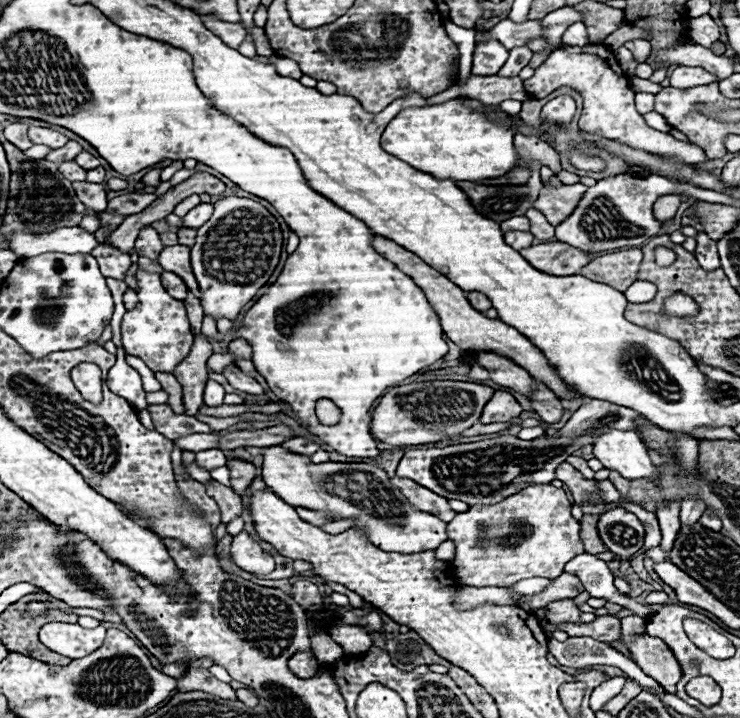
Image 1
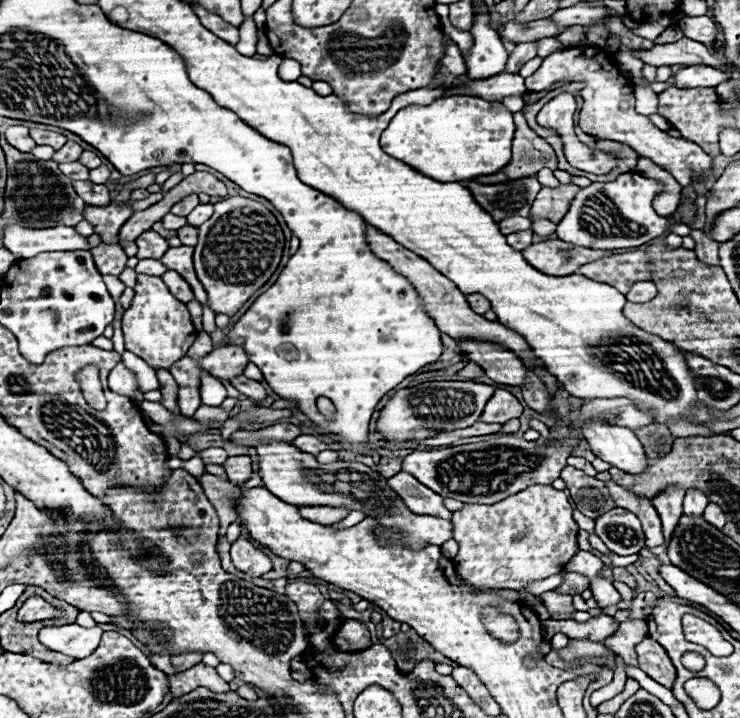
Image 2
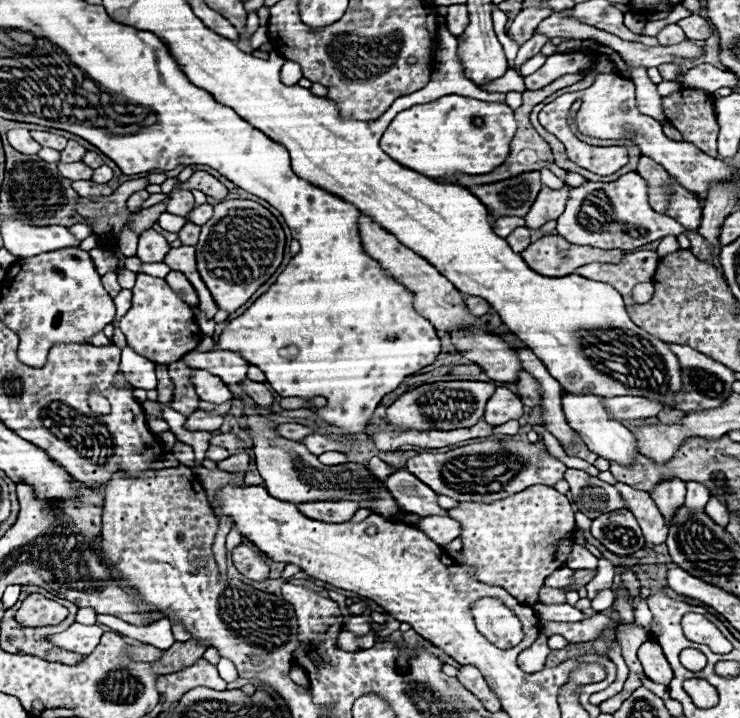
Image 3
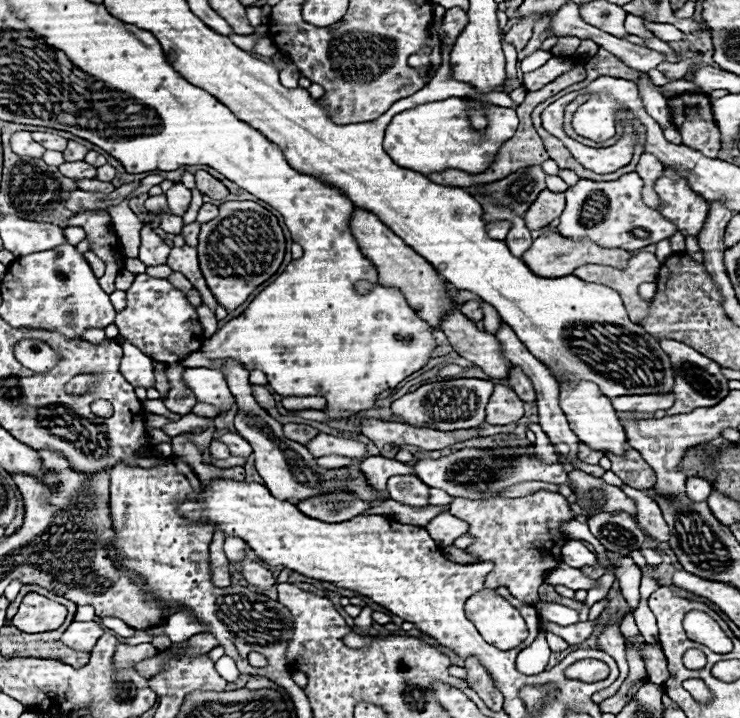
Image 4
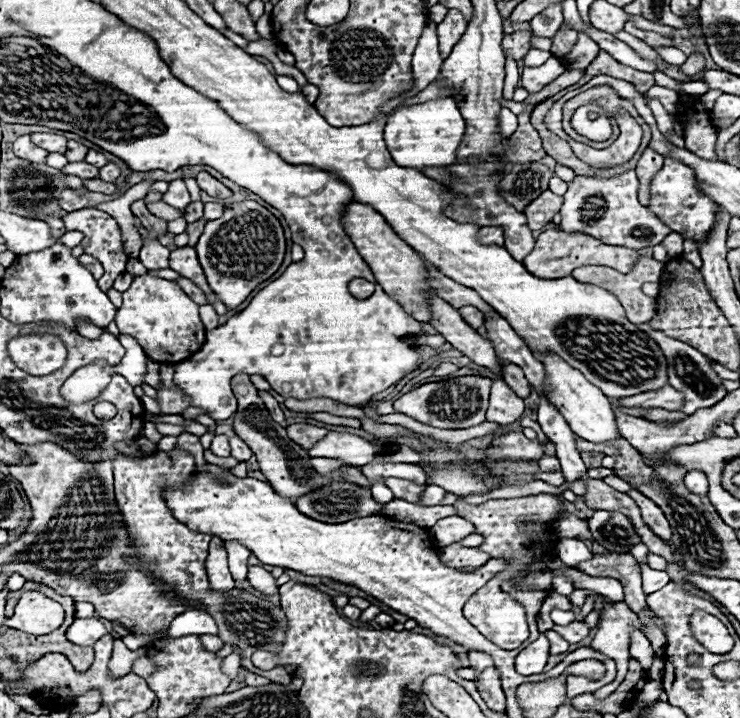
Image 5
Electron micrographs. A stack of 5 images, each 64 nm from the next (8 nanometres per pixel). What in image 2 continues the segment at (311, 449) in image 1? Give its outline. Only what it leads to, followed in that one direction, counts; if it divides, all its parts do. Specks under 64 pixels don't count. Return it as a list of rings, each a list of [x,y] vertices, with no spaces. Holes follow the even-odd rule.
[[[302,434],[302,436],[294,438],[294,440],[292,440],[292,446],[296,446],[296,448],[298,448],[298,450],[302,450],[302,452],[314,454],[314,456],[316,456],[318,452],[322,452],[322,450],[330,448],[326,442],[318,440],[316,436],[306,436],[306,434]]]

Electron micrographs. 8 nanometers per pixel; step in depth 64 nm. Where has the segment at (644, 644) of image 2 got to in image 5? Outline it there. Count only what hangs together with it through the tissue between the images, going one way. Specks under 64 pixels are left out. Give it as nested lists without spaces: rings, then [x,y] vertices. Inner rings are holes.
[[[654,656],[654,662],[652,662],[652,666],[648,668],[648,678],[650,680],[662,680],[664,678],[664,660],[662,660],[662,656]]]

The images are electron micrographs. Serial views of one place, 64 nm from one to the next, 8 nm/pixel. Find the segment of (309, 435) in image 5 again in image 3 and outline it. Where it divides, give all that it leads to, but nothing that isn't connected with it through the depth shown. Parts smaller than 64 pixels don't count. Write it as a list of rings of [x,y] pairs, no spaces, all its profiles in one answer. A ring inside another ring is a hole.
[[[278,424],[278,434],[282,436],[282,438],[288,438],[288,440],[294,440],[294,442],[298,442],[298,440],[302,440],[304,436],[308,436],[308,434],[312,434],[312,430],[310,428],[306,428],[306,426],[300,426],[300,424]]]

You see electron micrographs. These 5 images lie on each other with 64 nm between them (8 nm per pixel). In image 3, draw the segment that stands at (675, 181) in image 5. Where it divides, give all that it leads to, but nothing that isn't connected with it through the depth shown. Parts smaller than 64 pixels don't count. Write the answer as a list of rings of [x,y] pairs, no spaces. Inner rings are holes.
[[[672,182],[670,208],[666,214],[674,216],[690,232],[690,230],[698,230],[700,218],[702,218],[702,208],[700,208],[698,198],[692,192],[678,186],[678,182]]]

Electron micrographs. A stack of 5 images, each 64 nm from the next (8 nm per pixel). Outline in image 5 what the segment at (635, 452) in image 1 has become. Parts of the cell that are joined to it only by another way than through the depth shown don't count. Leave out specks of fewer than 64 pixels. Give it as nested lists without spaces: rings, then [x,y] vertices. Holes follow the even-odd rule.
[[[534,354],[546,370],[546,380],[548,380],[548,398],[550,402],[560,410],[560,414],[568,420],[570,428],[584,440],[594,442],[594,444],[606,444],[606,442],[616,442],[620,440],[620,432],[616,426],[616,418],[612,412],[610,400],[602,394],[602,390],[594,384],[590,384],[578,370],[570,368],[562,358],[554,354]]]

